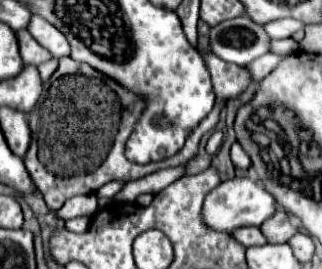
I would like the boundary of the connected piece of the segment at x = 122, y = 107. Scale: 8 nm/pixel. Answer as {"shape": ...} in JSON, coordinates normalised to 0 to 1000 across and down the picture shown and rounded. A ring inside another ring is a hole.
{"shape":[[[652,182],[627,197],[627,219],[640,234],[640,257],[658,286],[658,323],[671,353],[671,383],[658,420],[634,439],[615,472],[596,487],[596,502],[578,517],[578,539],[534,584],[460,606],[460,613],[422,613],[391,591],[385,539],[398,524],[398,494],[410,494],[416,465],[429,457],[453,375],[441,353],[391,331],[385,316],[360,309],[342,286],[273,286],[255,271],[217,271],[186,279],[180,294],[155,294],[143,316],[143,338],[118,383],[118,398],[93,420],[87,457],[99,480],[99,532],[75,584],[75,613],[112,688],[112,703],[130,717],[143,762],[168,784],[193,770],[193,755],[230,725],[267,725],[298,717],[323,680],[379,665],[410,673],[447,651],[466,651],[509,621],[540,621],[559,606],[584,606],[615,554],[615,532],[634,494],[658,487],[683,442],[689,383],[745,361],[764,323],[783,301],[783,279],[770,257],[714,242],[689,219],[677,219]]]}

